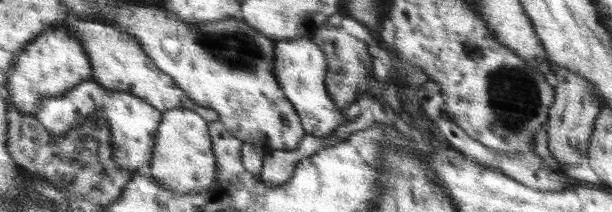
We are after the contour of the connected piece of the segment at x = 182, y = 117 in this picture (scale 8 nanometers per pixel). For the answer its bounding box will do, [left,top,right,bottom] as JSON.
[146,108,218,194]

